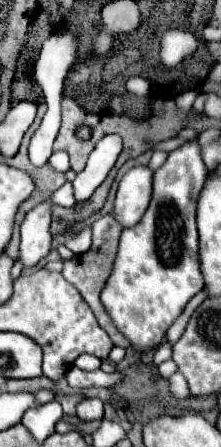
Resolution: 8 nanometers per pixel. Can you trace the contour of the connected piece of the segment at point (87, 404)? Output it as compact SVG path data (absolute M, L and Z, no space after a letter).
M83 398L77 404L77 418L83 422L101 420L103 418L103 402L99 398Z

